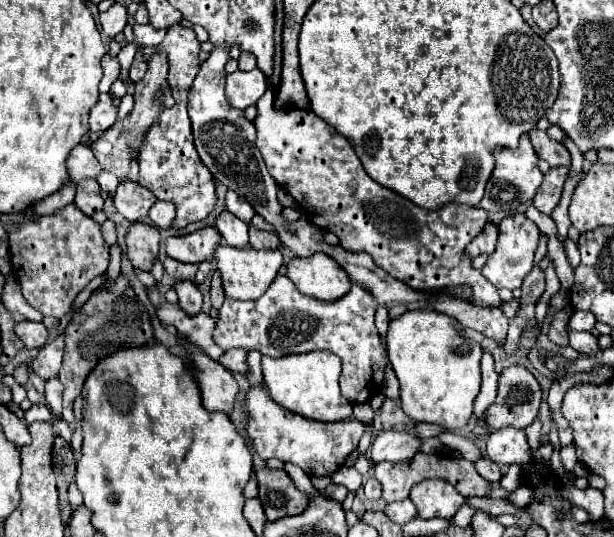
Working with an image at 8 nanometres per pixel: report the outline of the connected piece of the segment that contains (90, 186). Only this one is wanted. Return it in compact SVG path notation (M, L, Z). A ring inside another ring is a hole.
M85 179L85 181L79 181L77 183L75 205L85 215L93 215L95 211L103 211L103 197L101 197L99 183L95 179Z

